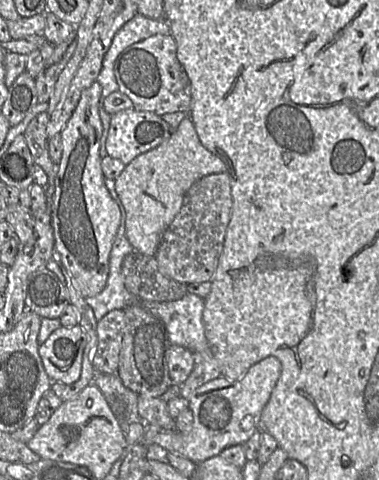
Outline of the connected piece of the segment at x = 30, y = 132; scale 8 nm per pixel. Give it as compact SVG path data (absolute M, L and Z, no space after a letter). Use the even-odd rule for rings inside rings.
M42 112L29 123L23 133L34 163L40 166L47 175L53 171L53 162L47 150L46 130L49 121L49 113Z

